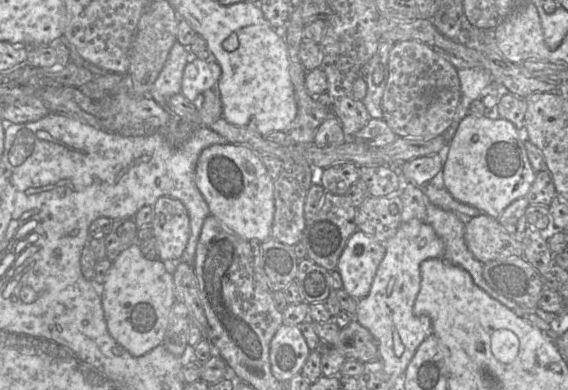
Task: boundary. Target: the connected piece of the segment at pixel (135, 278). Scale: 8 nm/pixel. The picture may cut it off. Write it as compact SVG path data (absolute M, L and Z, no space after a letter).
M139 243L132 244L125 250L123 250L117 258L112 262L111 268L106 276L106 280L104 281L102 286L96 286L100 290L100 300L102 304L102 313L104 315L104 319L106 322L106 326L110 336L114 339L114 341L121 346L126 352L131 354L132 356L142 356L155 347L162 344L163 338L165 336L166 329L169 325L169 317L171 308L175 302L175 292L174 292L174 280L172 274L170 274L165 266L164 262L160 259L150 260L147 259L140 250Z

